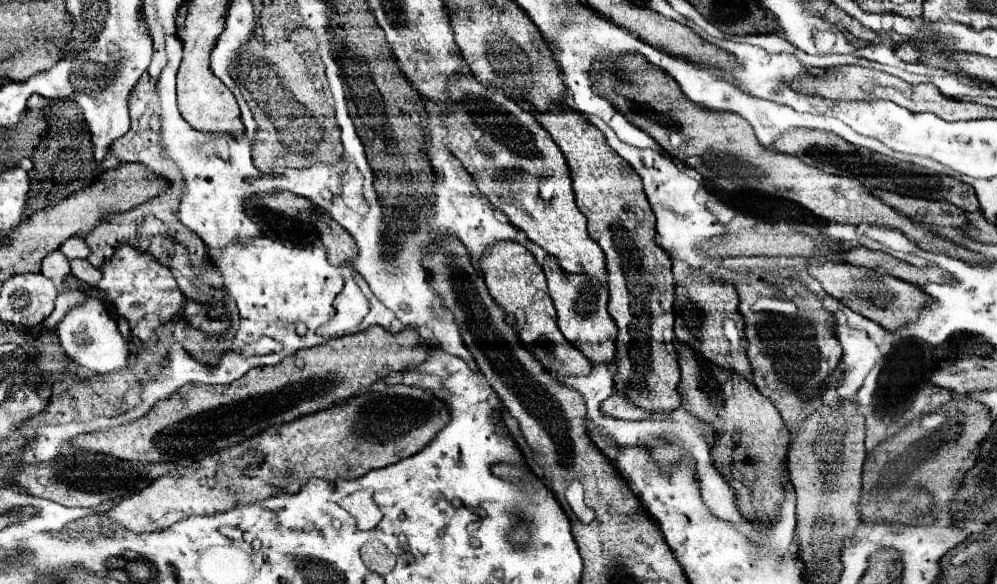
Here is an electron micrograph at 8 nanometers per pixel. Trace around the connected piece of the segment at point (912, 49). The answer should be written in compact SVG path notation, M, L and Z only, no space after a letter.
M905 41L905 43L901 43L901 45L895 47L895 55L897 55L901 61L905 61L905 63L919 63L919 59L921 59L921 49L919 49L917 45Z

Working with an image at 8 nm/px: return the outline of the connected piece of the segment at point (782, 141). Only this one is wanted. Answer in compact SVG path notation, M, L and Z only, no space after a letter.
M791 129L785 135L781 135L773 147L779 153L787 153L787 155L795 155L799 157L803 163L817 167L825 173L831 175L847 175L847 177L855 177L859 179L863 185L871 187L871 189L889 189L893 193L901 193L901 195L913 195L913 197L923 197L923 199L933 199L933 201L949 201L957 207L961 207L967 213L979 211L979 203L977 197L973 193L973 189L953 177L947 175L927 175L923 171L923 167L917 165L909 165L909 163L901 163L895 161L891 157L879 155L879 153L871 153L863 147L855 147L851 143L847 143L845 139L827 133L827 131L817 131L817 129Z

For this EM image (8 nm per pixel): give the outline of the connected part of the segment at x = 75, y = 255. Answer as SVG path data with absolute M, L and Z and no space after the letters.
M83 235L69 237L69 239L59 247L59 251L61 251L67 259L87 259L87 255L89 255L89 247L87 247Z

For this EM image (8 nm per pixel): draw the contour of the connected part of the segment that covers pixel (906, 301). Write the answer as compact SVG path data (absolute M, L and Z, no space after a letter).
M829 261L829 263L809 267L809 273L823 285L823 289L829 295L839 299L851 311L861 313L863 317L877 321L887 331L895 331L907 323L917 321L921 309L929 303L929 295L925 295L925 291L921 287L907 283L907 281L901 281L891 275L879 275L873 269Z

